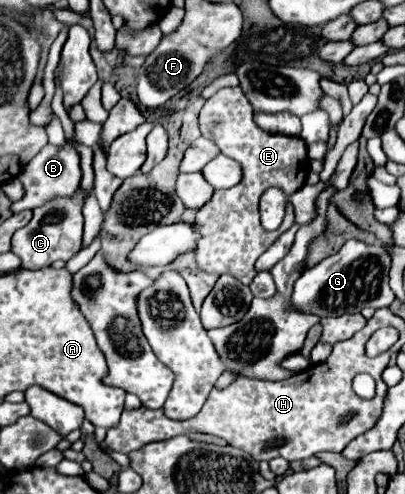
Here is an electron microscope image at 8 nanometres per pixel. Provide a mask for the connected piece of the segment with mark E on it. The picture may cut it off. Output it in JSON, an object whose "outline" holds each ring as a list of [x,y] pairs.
{"outline":[[[241,87],[219,89],[211,99],[207,99],[199,113],[199,129],[203,137],[215,141],[223,155],[239,161],[243,179],[231,189],[215,191],[211,201],[197,211],[197,221],[193,225],[195,233],[199,233],[195,245],[195,261],[205,273],[229,273],[243,285],[249,285],[257,273],[255,261],[259,259],[259,255],[265,253],[265,249],[295,221],[293,205],[287,203],[281,227],[277,231],[265,231],[259,221],[259,199],[269,187],[299,189],[301,185],[305,185],[309,173],[307,145],[301,137],[275,135],[257,127],[257,123],[253,121],[251,103],[247,101]]]}

